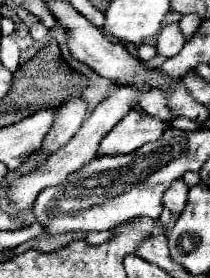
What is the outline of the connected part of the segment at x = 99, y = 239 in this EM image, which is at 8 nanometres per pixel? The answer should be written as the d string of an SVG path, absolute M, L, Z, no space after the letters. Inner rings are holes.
M105 230L105 232L85 232L89 244L103 244L103 242L111 240L115 234L117 232L113 232L113 230Z

